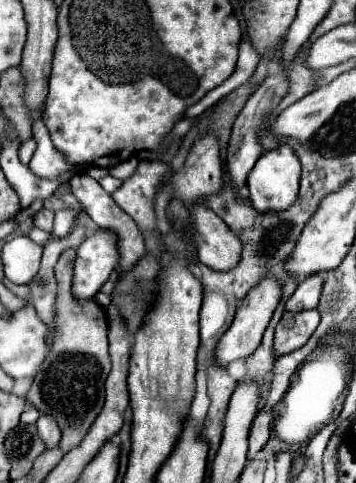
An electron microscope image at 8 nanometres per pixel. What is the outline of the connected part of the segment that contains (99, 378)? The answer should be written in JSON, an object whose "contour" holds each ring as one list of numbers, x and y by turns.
{"contour":[[66,249,56,263,56,337,48,357,42,363,42,369,34,377,32,389,26,399,40,411,40,407,50,407,46,413,56,419,62,431,60,449,68,453,78,447,86,437,90,425,98,417,104,399,106,399,106,377,110,373,108,357,108,319,106,309,100,307,94,299,78,301,72,295,72,275,74,275,76,249]]}

